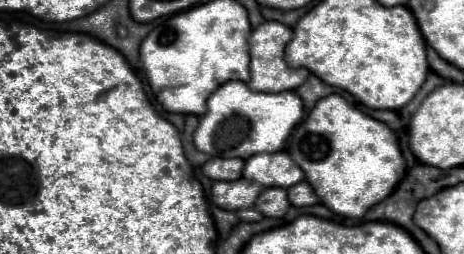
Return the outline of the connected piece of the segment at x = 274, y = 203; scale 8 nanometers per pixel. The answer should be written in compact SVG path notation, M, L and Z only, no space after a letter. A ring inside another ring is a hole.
M267 187L261 191L255 209L259 213L263 213L265 217L275 217L281 219L287 209L289 209L289 199L287 199L287 191L281 187Z

